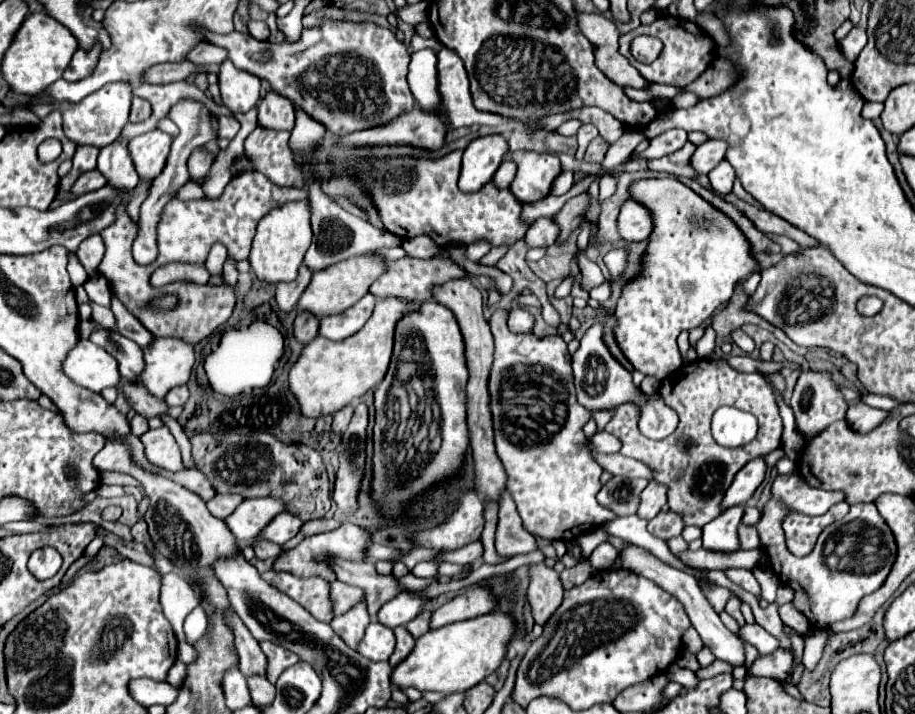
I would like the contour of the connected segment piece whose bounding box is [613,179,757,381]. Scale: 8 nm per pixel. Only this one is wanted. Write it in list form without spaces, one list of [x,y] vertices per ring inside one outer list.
[[[643,179],[631,185],[631,197],[651,211],[655,229],[645,251],[641,275],[623,287],[623,295],[615,309],[617,325],[613,329],[613,335],[635,371],[641,371],[643,375],[653,375],[659,381],[663,381],[665,377],[677,373],[677,369],[681,369],[683,365],[677,349],[679,333],[707,323],[711,319],[711,313],[721,303],[729,301],[735,283],[741,277],[747,277],[753,271],[757,271],[757,261],[751,257],[749,243],[737,229],[737,225],[721,211],[713,209],[707,201],[703,201],[695,191],[685,187],[681,181]]]

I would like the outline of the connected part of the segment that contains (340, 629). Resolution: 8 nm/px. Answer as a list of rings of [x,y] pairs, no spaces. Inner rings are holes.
[[[357,603],[355,607],[351,607],[347,613],[335,617],[331,621],[333,631],[351,647],[357,649],[367,625],[369,625],[369,613],[367,613],[367,605],[365,603]]]

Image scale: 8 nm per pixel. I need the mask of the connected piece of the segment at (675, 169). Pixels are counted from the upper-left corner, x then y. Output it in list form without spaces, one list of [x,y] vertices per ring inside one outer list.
[[[687,141],[679,151],[669,153],[669,155],[659,157],[659,159],[647,161],[649,163],[649,169],[671,173],[671,175],[681,175],[681,177],[689,177],[689,179],[697,179],[699,173],[691,167],[691,155],[695,153],[695,149],[697,147]]]

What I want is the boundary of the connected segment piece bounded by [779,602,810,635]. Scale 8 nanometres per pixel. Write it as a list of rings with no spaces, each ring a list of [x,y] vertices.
[[[791,602],[779,607],[779,614],[784,624],[792,627],[801,635],[804,635],[810,628],[808,619],[796,610]]]

